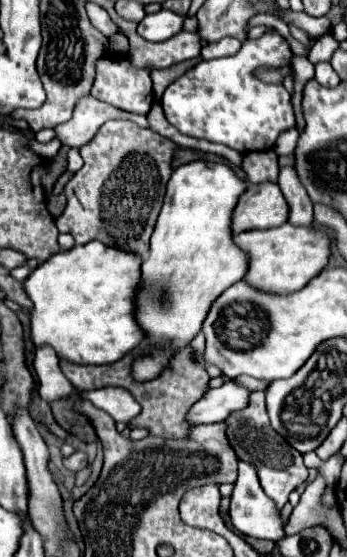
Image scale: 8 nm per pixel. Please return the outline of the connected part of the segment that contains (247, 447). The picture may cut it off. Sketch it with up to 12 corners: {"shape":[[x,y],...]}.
{"shape":[[266,394],[226,418],[228,442],[278,510],[306,482],[302,454],[270,426]]}

